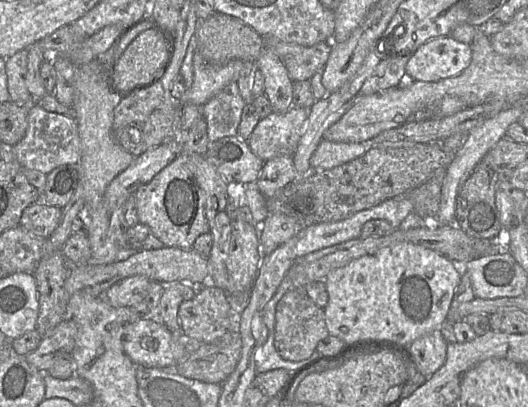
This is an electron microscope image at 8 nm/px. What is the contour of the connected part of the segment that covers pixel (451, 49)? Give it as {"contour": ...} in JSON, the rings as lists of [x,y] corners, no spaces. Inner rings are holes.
{"contour":[[[450,35],[422,44],[406,64],[406,74],[414,80],[438,81],[462,73],[472,59],[471,44]]]}

